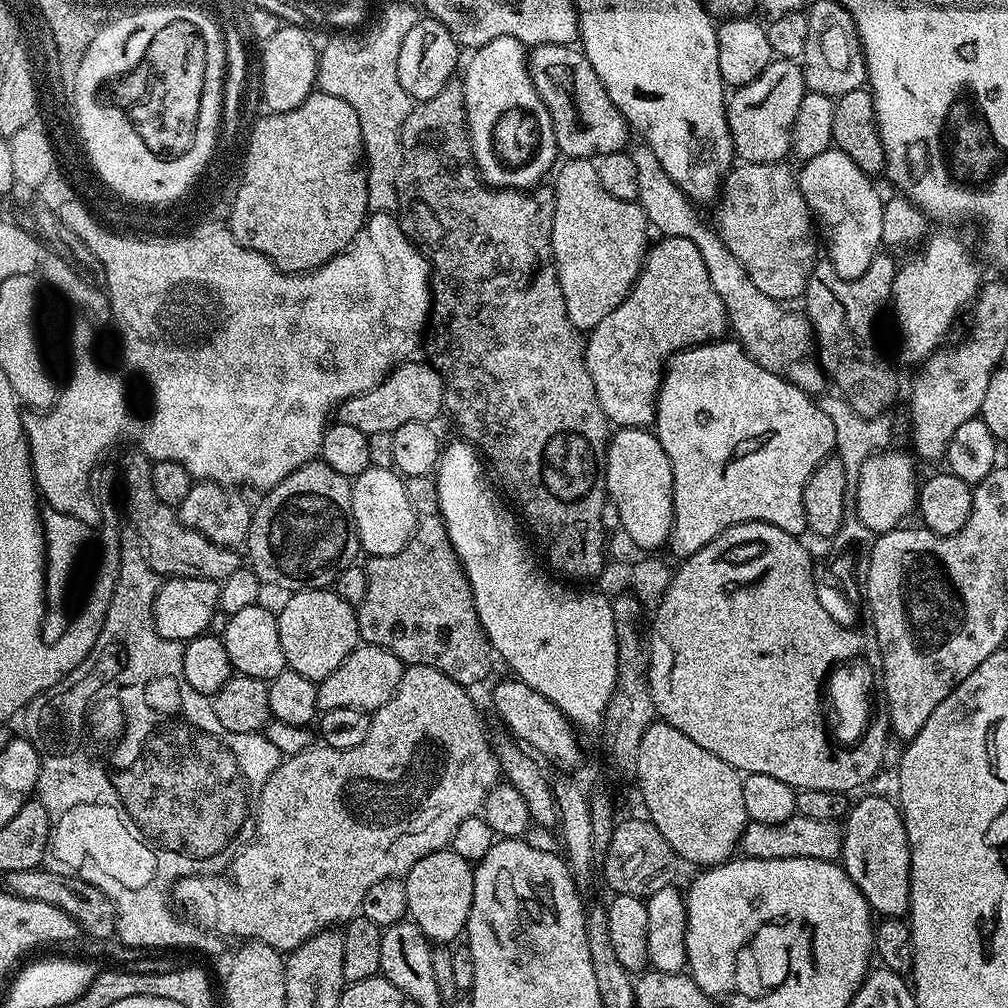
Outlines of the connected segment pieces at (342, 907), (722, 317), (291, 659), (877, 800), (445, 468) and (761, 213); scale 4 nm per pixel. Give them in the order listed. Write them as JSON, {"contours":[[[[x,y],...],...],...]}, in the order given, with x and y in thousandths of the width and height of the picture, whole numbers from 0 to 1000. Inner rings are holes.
{"contours":[[[[406,659],[402,662],[395,685],[389,689],[387,696],[383,696],[378,702],[368,707],[367,724],[358,738],[347,744],[311,740],[296,748],[279,753],[276,764],[272,764],[268,768],[268,772],[264,772],[264,780],[260,780],[258,795],[254,797],[256,824],[250,836],[243,837],[234,846],[225,867],[207,867],[205,869],[191,867],[175,874],[169,882],[169,889],[177,901],[177,896],[179,896],[178,904],[188,914],[197,918],[199,922],[209,923],[219,931],[235,929],[235,934],[238,935],[258,933],[264,938],[272,938],[278,945],[285,946],[296,938],[300,938],[300,935],[304,935],[312,927],[340,919],[352,911],[357,905],[359,891],[363,891],[363,883],[367,883],[367,879],[371,879],[371,875],[379,875],[379,871],[388,869],[400,871],[409,862],[411,855],[423,851],[423,847],[441,844],[447,838],[454,819],[458,819],[458,815],[462,815],[462,812],[477,809],[482,792],[498,774],[496,757],[492,751],[489,735],[486,730],[484,734],[484,726],[480,723],[480,714],[476,711],[471,696],[464,691],[464,687],[465,684],[461,680],[450,677],[450,673],[438,669],[438,665],[431,665],[431,661]]],[[[660,234],[652,238],[652,242],[650,239],[644,245],[639,255],[639,262],[635,265],[635,275],[629,280],[625,292],[612,306],[605,308],[605,312],[601,312],[601,315],[597,315],[597,319],[593,319],[593,323],[589,323],[581,333],[579,354],[583,360],[583,370],[589,379],[589,387],[591,388],[595,405],[598,407],[599,414],[602,417],[616,425],[643,425],[651,416],[651,395],[655,391],[655,378],[659,375],[661,359],[679,345],[686,345],[691,341],[700,341],[715,336],[723,324],[722,313],[718,308],[717,300],[704,282],[704,275],[696,258],[696,252],[693,251],[692,244],[688,240],[685,240],[684,237],[677,235]]],[[[309,583],[303,587],[292,587],[276,603],[276,633],[280,633],[282,658],[300,673],[314,677],[321,675],[339,657],[343,657],[354,639],[358,638],[357,622],[353,616],[354,604],[345,599],[331,585]]],[[[857,790],[846,797],[841,803],[840,810],[835,814],[837,834],[831,850],[837,866],[851,879],[851,883],[859,891],[862,901],[873,911],[897,911],[901,909],[903,899],[903,871],[905,856],[903,855],[903,839],[897,812],[893,809],[892,801],[885,798],[877,790]]],[[[451,436],[445,440],[443,438],[437,446],[437,456],[431,469],[433,493],[452,553],[464,571],[466,585],[470,589],[470,601],[474,605],[480,627],[488,638],[489,648],[495,654],[497,651],[508,662],[507,670],[511,674],[550,696],[550,700],[554,700],[554,704],[558,704],[558,708],[566,714],[568,722],[576,727],[594,727],[599,720],[599,705],[609,688],[613,669],[613,637],[609,629],[607,596],[594,586],[574,587],[571,584],[574,582],[564,581],[549,573],[539,563],[536,564],[532,561],[531,554],[524,549],[516,533],[513,513],[490,483],[476,449],[463,437]]],[[[775,161],[770,162],[733,162],[729,164],[723,172],[718,176],[716,180],[716,193],[713,195],[711,204],[712,208],[710,210],[710,220],[708,219],[709,227],[712,229],[717,240],[723,250],[727,252],[729,256],[735,260],[737,265],[741,267],[743,275],[748,284],[755,288],[764,297],[768,297],[773,300],[784,300],[782,298],[786,296],[793,297],[799,288],[800,280],[803,279],[804,272],[807,270],[807,264],[812,260],[812,254],[810,254],[810,238],[808,232],[810,233],[808,227],[808,218],[805,210],[802,206],[802,202],[799,200],[799,196],[795,191],[793,180],[789,170],[787,171],[780,165],[781,162]]]]}

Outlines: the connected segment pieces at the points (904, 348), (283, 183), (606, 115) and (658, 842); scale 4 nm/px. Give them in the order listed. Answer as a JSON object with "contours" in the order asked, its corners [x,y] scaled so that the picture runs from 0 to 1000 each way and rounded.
{"contours":[[[[929,230],[920,235],[916,239],[915,245],[917,247],[914,250],[909,250],[905,255],[902,256],[901,259],[894,261],[889,268],[889,277],[885,279],[885,296],[883,299],[883,310],[886,310],[889,313],[889,325],[893,328],[893,353],[898,357],[901,361],[906,361],[906,363],[912,363],[917,360],[918,357],[921,356],[922,353],[925,352],[926,349],[930,348],[938,340],[937,336],[939,335],[940,332],[944,329],[944,320],[948,317],[948,313],[951,312],[952,309],[959,307],[961,303],[967,299],[969,290],[972,289],[974,285],[974,277],[972,278],[972,266],[970,263],[964,259],[964,254],[959,250],[958,247],[955,246],[954,243],[951,242],[950,239],[947,238],[946,235],[943,234],[940,230]]],[[[311,89],[298,104],[292,109],[283,111],[271,111],[262,113],[255,122],[249,124],[253,132],[250,139],[250,149],[247,151],[245,179],[242,179],[241,190],[234,201],[234,210],[231,214],[233,222],[233,237],[241,246],[252,248],[259,255],[265,256],[275,266],[282,270],[310,270],[319,265],[327,256],[331,256],[336,250],[341,249],[345,242],[357,230],[357,225],[367,213],[365,204],[365,168],[361,158],[361,142],[359,141],[359,125],[355,125],[355,113],[347,106],[347,101],[339,97],[331,97],[331,93],[323,93],[316,89]]],[[[562,44],[531,45],[524,56],[524,72],[530,89],[534,89],[544,107],[557,156],[590,157],[620,150],[625,136],[624,125],[613,105],[605,101],[605,93],[601,93],[597,77],[589,73],[589,65],[585,65],[574,47]]],[[[618,813],[608,820],[603,840],[598,842],[597,869],[599,865],[600,875],[612,889],[642,891],[668,876],[667,868],[671,865],[673,850],[665,835],[661,835],[657,827],[653,827],[646,813]]]]}

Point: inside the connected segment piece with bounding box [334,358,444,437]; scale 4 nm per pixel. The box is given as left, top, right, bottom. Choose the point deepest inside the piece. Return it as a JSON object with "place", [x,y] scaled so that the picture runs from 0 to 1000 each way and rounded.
{"place":[408,388]}

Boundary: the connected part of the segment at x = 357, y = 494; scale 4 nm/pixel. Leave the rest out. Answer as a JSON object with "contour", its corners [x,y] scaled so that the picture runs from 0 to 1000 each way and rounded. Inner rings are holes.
{"contour":[[[366,462],[359,470],[355,470],[349,476],[349,517],[353,519],[353,533],[357,536],[358,545],[365,552],[386,552],[387,550],[395,550],[405,541],[409,533],[409,527],[413,525],[413,507],[409,505],[407,494],[403,490],[403,482],[396,468],[389,464],[371,464]]]}

